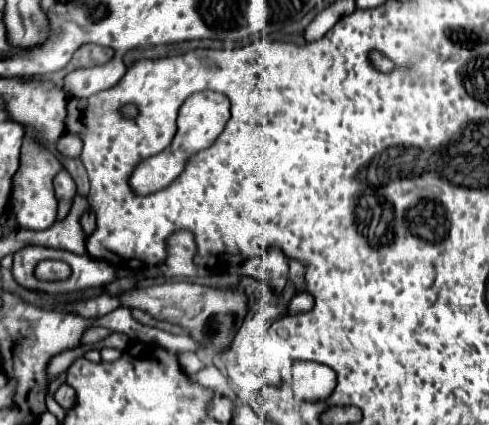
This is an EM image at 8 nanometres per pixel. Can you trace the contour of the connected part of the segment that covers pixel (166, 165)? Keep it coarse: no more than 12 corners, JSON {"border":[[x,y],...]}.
{"border":[[197,92],[181,106],[171,146],[129,176],[137,196],[163,190],[189,156],[215,142],[229,98]]}

